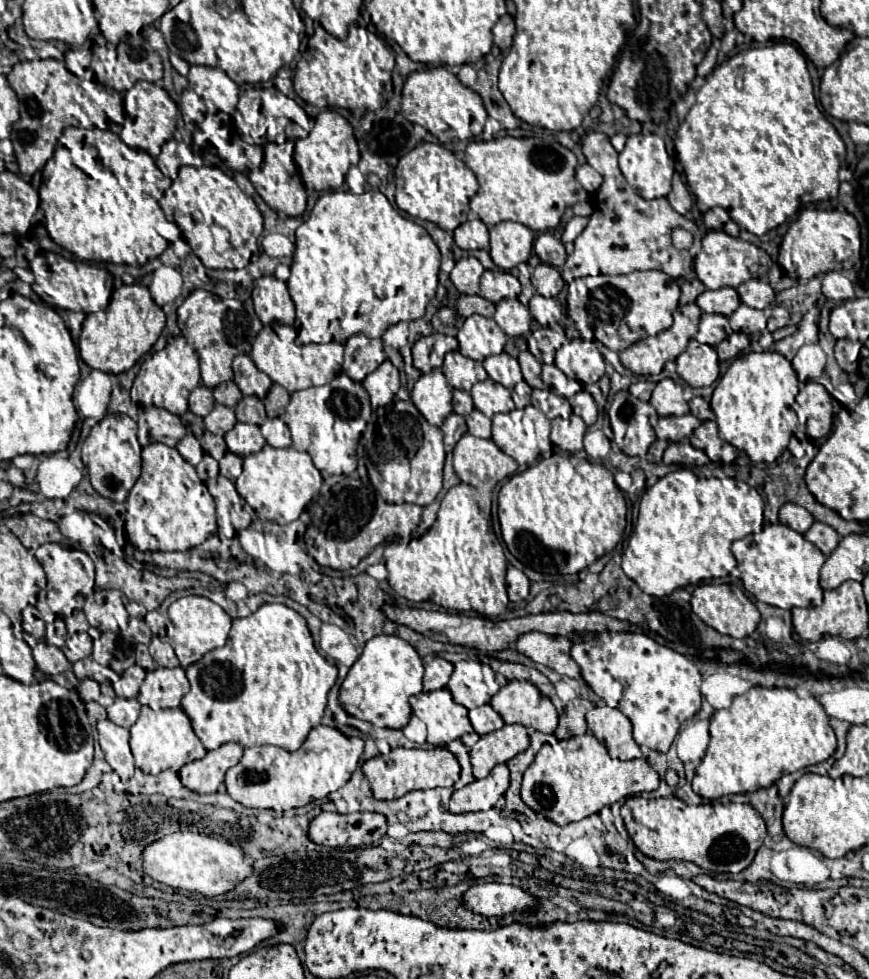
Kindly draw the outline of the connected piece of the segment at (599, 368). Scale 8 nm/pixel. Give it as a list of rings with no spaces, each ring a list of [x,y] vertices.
[[[572,339],[566,341],[558,351],[556,351],[556,361],[554,365],[570,379],[580,381],[582,385],[586,383],[596,383],[604,375],[604,357],[598,351],[594,341],[584,341],[584,339]]]

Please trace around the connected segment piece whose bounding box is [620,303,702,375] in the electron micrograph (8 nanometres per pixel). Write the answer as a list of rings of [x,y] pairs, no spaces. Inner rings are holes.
[[[688,303],[688,305],[678,307],[678,311],[674,313],[674,325],[670,329],[666,329],[666,331],[654,335],[654,337],[648,337],[644,341],[638,341],[638,343],[630,345],[626,351],[620,353],[622,365],[636,375],[658,375],[664,369],[664,363],[676,359],[686,349],[688,341],[696,337],[700,315],[702,315],[702,311],[696,303]]]

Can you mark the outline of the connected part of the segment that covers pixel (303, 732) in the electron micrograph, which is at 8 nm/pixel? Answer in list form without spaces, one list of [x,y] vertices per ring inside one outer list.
[[[264,603],[252,615],[234,619],[226,645],[208,651],[200,661],[188,665],[186,677],[190,681],[190,691],[182,697],[182,709],[208,751],[230,741],[242,747],[276,745],[286,751],[296,751],[306,741],[310,729],[320,725],[326,709],[326,695],[336,683],[338,669],[316,651],[306,621],[294,609],[278,603]]]

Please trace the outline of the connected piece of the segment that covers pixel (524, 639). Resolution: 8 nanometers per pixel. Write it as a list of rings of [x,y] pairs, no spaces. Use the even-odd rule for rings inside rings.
[[[524,633],[516,641],[516,649],[536,663],[554,669],[560,675],[580,679],[580,667],[570,657],[572,641],[568,637],[554,637],[544,633]]]

